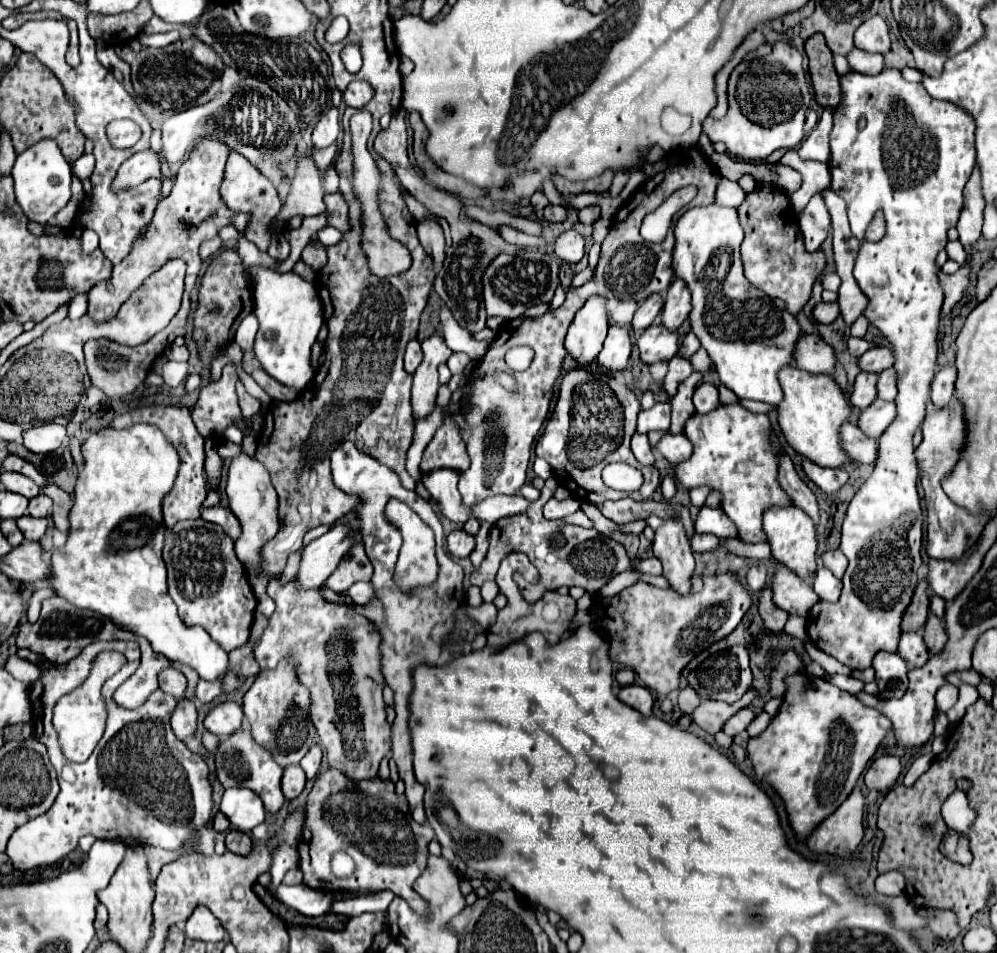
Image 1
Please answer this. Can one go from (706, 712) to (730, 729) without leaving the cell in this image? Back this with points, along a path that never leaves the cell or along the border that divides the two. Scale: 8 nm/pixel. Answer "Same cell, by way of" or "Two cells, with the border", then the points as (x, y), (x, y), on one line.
Two cells, with the border (722, 730), (722, 726), (727, 722), (727, 719), (730, 719), (735, 713), (737, 713), (737, 711), (740, 711), (745, 707), (751, 706)

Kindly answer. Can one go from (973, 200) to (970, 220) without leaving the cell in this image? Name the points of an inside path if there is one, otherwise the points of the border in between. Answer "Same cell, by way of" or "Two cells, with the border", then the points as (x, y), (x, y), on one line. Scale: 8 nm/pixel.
Same cell, by way of (973, 220)

